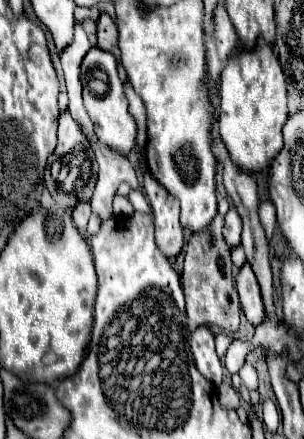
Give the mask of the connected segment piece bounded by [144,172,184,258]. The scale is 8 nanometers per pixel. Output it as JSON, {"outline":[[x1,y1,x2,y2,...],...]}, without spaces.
{"outline":[[144,172,144,190,154,218,156,244,166,258,176,258,184,246,182,226,178,220,178,202,160,186,150,172]]}

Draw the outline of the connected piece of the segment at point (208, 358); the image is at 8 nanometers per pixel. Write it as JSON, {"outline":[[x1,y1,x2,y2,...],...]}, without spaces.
{"outline":[[200,326,190,336,190,350,194,364,214,386,222,384,222,364,214,350,214,336,206,326]]}

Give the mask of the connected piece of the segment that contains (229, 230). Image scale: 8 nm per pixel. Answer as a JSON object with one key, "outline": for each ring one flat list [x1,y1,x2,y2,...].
{"outline":[[232,206,226,214,226,224,224,224,224,240,228,242,230,248,240,246,240,232,242,232,242,220,240,220,236,208]]}

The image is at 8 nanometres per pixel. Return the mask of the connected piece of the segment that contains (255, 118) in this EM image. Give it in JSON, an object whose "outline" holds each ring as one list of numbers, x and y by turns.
{"outline":[[264,40,252,50,238,48,238,52,226,60,222,70,218,118,220,140,236,168,248,174,268,170,274,156,282,150,282,126,286,120,286,78,272,48]]}

